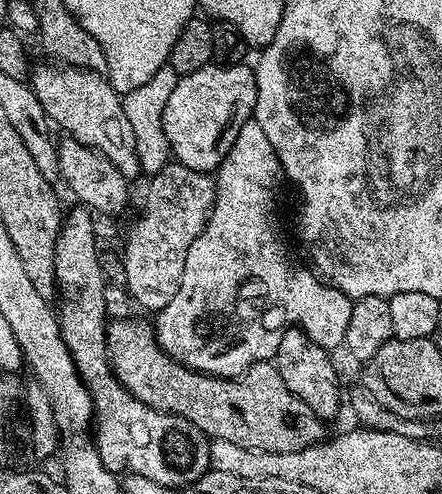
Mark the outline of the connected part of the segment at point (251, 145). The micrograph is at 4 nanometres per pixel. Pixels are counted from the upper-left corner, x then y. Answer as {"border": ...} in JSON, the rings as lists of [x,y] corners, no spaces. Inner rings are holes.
{"border":[[[254,120],[241,124],[233,148],[229,148],[214,175],[215,203],[203,231],[197,240],[193,240],[193,248],[189,248],[189,256],[185,256],[181,284],[173,300],[158,311],[156,318],[159,319],[153,322],[159,347],[180,366],[201,374],[213,374],[216,378],[235,378],[253,364],[274,359],[277,344],[294,323],[291,321],[295,314],[303,314],[302,330],[328,352],[343,346],[353,299],[331,283],[324,282],[314,269],[306,270],[287,259],[287,246],[279,235],[279,210],[275,207],[275,189],[279,186],[279,178],[281,182],[283,177],[283,165],[261,124]]]}

